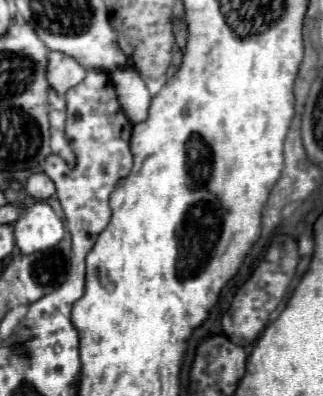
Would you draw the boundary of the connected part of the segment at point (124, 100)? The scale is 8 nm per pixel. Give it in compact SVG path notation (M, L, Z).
M122 65L114 69L110 77L116 95L120 97L120 105L124 105L124 113L132 117L132 123L144 121L150 107L150 93L138 69L134 65Z

